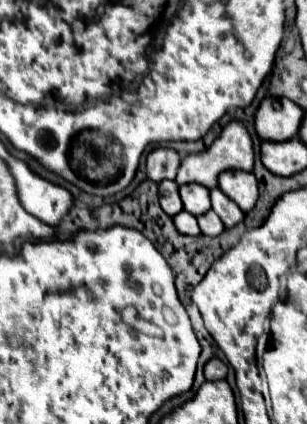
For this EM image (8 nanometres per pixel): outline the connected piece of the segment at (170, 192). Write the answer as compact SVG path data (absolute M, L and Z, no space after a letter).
M163 180L159 184L159 198L161 198L161 208L169 216L175 216L183 210L183 204L179 200L179 186L173 180Z

